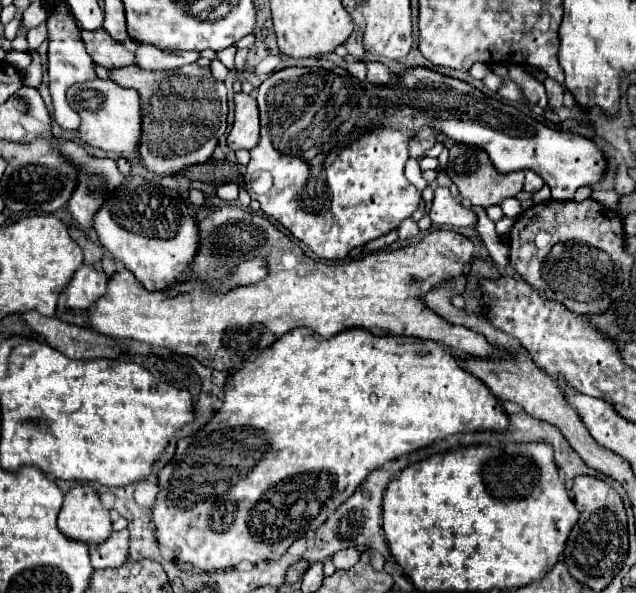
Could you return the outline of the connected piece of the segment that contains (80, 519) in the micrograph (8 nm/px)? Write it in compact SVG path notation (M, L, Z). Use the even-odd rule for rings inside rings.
M75 485L67 491L57 523L67 537L83 543L103 543L111 535L109 511L89 485Z

